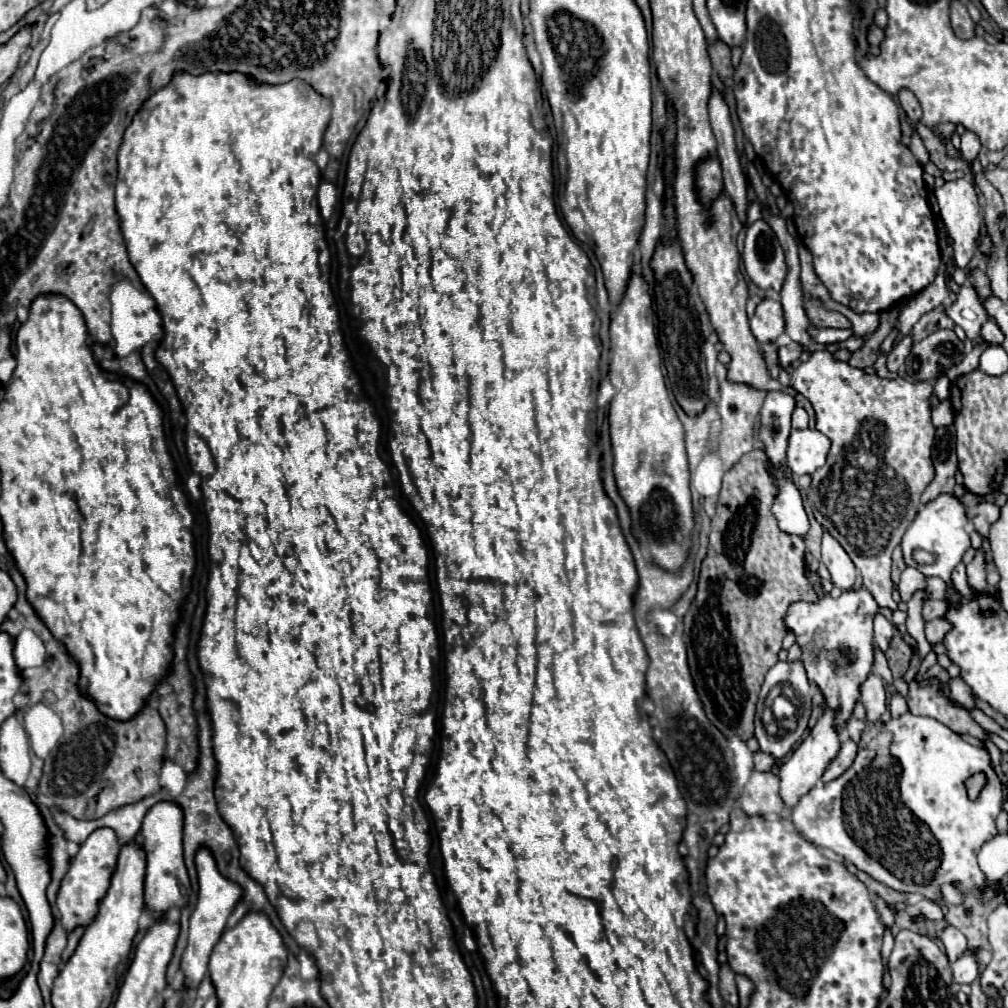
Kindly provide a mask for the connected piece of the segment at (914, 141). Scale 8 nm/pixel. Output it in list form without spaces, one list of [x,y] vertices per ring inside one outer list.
[[[901,115],[901,129],[904,135],[908,135],[911,137],[911,143],[909,145],[909,149],[915,156],[916,160],[921,164],[924,165],[929,161],[929,154],[923,144],[922,139],[920,136],[909,126],[906,116]]]

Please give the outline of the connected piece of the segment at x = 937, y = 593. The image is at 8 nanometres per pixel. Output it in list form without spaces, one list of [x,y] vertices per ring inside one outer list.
[[[929,578],[925,592],[927,592],[927,596],[931,600],[945,600],[945,596],[947,596],[947,584],[941,578]]]

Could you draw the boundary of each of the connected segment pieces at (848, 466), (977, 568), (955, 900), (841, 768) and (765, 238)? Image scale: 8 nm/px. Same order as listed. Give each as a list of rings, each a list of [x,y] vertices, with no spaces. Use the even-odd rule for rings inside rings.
[[[819,350],[819,352],[813,352],[809,356],[807,362],[801,362],[795,372],[791,374],[791,386],[803,394],[815,408],[815,414],[817,414],[817,430],[823,432],[825,436],[831,438],[831,452],[827,456],[827,464],[823,468],[819,468],[815,474],[813,474],[813,482],[811,482],[811,490],[807,494],[809,498],[809,504],[811,504],[811,512],[815,516],[815,520],[833,536],[837,538],[837,542],[845,548],[845,552],[849,554],[849,558],[853,560],[855,568],[861,572],[863,576],[863,586],[873,594],[873,598],[877,600],[879,606],[887,606],[887,608],[895,608],[893,604],[893,598],[891,598],[891,592],[893,592],[893,582],[891,582],[891,554],[895,550],[895,544],[901,542],[907,526],[913,522],[917,510],[919,510],[919,504],[921,504],[921,494],[923,490],[927,488],[927,484],[931,482],[931,478],[935,476],[935,470],[933,470],[932,462],[932,449],[935,441],[935,426],[931,422],[931,396],[933,396],[933,384],[931,382],[907,382],[903,378],[895,378],[895,380],[885,380],[885,378],[879,378],[879,376],[869,376],[865,374],[863,370],[859,368],[851,368],[847,362],[841,362],[837,360],[829,350]]]
[[[979,550],[979,552],[975,554],[975,558],[973,558],[973,562],[967,564],[967,582],[969,582],[975,590],[983,592],[983,590],[987,590],[985,574],[987,574],[987,564],[985,564],[985,560],[983,560],[983,550]]]
[[[943,884],[941,886],[941,892],[943,894],[946,902],[954,905],[963,904],[964,897],[963,895],[955,888],[952,889],[952,884]]]
[[[843,732],[843,734],[841,734],[841,750],[839,750],[837,758],[829,764],[829,768],[827,768],[827,772],[823,774],[821,780],[823,780],[823,782],[831,782],[831,780],[839,778],[839,776],[853,764],[855,756],[857,756],[857,744],[849,738],[847,732]]]
[[[757,220],[747,228],[741,258],[755,286],[759,286],[761,290],[771,288],[775,292],[783,288],[787,276],[783,248],[765,220]]]

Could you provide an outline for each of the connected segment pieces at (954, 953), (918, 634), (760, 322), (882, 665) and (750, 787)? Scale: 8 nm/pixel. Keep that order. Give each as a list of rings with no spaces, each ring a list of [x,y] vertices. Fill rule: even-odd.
[[[945,926],[943,934],[941,934],[941,940],[947,948],[947,956],[949,956],[949,962],[955,962],[965,950],[967,950],[967,938],[955,928],[955,926]]]
[[[919,590],[913,594],[913,598],[907,602],[907,632],[915,638],[917,646],[919,646],[919,654],[921,658],[931,650],[931,646],[927,644],[925,640],[925,620],[921,616],[921,608],[923,608],[923,602],[925,602],[925,592]]]
[[[765,298],[753,318],[751,318],[751,332],[759,342],[775,342],[779,334],[785,330],[785,320],[783,320],[783,308],[781,302]]]
[[[873,648],[873,654],[875,654],[875,662],[873,662],[873,672],[877,672],[877,674],[881,674],[885,680],[887,680],[887,684],[891,684],[893,682],[893,676],[891,676],[891,670],[889,670],[889,666],[887,666],[887,660],[885,660],[885,654],[879,650],[879,648]]]
[[[753,772],[749,782],[745,784],[741,808],[749,816],[765,816],[765,814],[783,814],[787,806],[779,798],[779,776],[773,772],[759,774]]]

